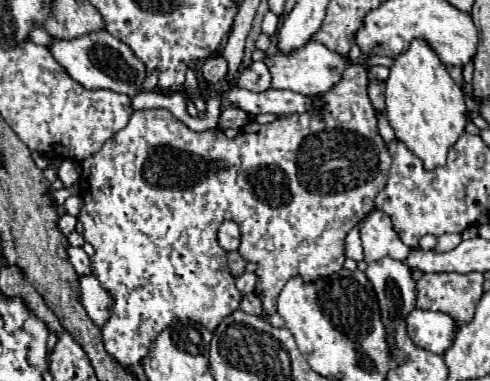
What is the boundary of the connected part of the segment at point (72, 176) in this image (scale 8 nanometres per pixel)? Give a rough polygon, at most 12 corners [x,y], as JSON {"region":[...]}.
{"region":[[63,160],[57,176],[63,184],[79,180],[77,164]]}

